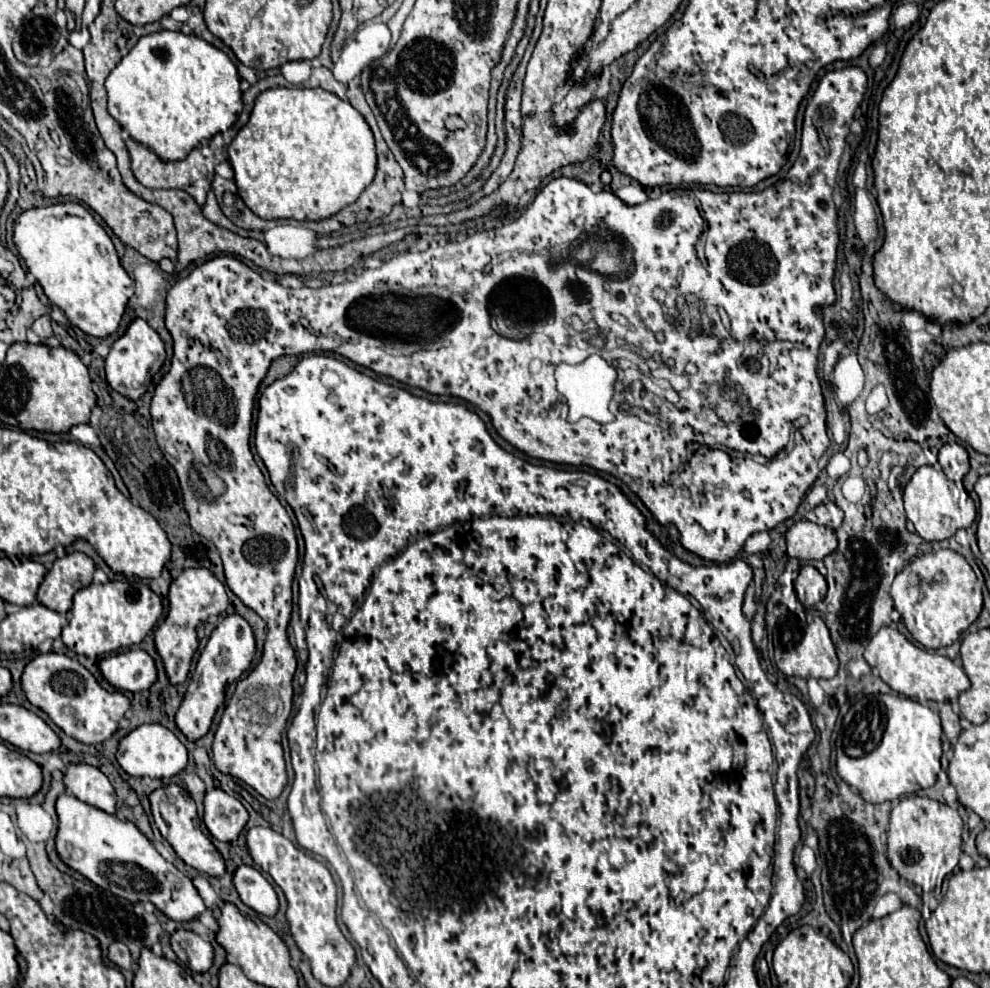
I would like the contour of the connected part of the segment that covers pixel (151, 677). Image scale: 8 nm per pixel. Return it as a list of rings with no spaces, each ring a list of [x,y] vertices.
[[[140,648],[124,650],[100,660],[100,674],[108,684],[122,692],[140,692],[156,680],[154,660]]]

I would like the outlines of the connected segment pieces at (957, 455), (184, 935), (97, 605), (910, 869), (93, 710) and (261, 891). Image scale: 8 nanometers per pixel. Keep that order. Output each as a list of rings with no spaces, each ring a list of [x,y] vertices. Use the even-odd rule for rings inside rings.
[[[944,444],[937,458],[938,464],[925,466],[934,466],[936,470],[942,470],[958,488],[964,488],[963,479],[970,470],[966,448],[962,444]]]
[[[176,930],[170,936],[170,946],[176,952],[176,956],[194,972],[204,972],[212,966],[212,946],[202,936],[190,930]]]
[[[114,580],[106,584],[92,582],[74,594],[72,618],[61,632],[64,644],[76,654],[102,656],[106,652],[140,644],[162,616],[162,600],[146,584]]]
[[[928,796],[904,798],[892,808],[886,858],[898,876],[908,884],[920,888],[922,892],[934,892],[944,876],[958,866],[962,854],[962,828],[964,822],[960,814],[948,804]]]
[[[56,652],[40,654],[26,664],[22,672],[22,690],[30,704],[46,712],[60,730],[82,744],[108,740],[116,732],[118,720],[124,718],[124,712],[130,708],[130,702],[122,692],[106,692],[96,678],[82,664],[78,664],[78,660]],[[66,708],[72,710],[72,716],[64,714]]]
[[[238,866],[234,872],[234,886],[246,906],[258,914],[274,916],[278,910],[278,898],[272,884],[252,866]]]

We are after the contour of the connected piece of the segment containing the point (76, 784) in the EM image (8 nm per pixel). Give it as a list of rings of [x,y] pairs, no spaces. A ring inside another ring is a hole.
[[[68,762],[64,768],[64,788],[78,800],[114,814],[116,794],[110,780],[94,766]]]

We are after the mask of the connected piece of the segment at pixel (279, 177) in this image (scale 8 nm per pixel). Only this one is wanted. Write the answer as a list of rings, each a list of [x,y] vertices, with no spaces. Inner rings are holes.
[[[278,86],[278,88],[262,92],[256,98],[256,104],[254,104],[254,110],[250,114],[248,124],[236,134],[236,138],[228,146],[228,162],[234,168],[234,182],[238,184],[238,196],[244,200],[244,204],[256,216],[260,216],[264,220],[280,220],[280,218],[324,220],[324,218],[330,218],[330,216],[338,214],[342,208],[346,208],[354,200],[358,200],[358,196],[372,184],[378,158],[376,158],[376,152],[374,152],[374,134],[370,132],[370,126],[366,124],[362,114],[350,102],[340,100],[336,94],[326,92],[322,88],[284,88],[284,86]]]

